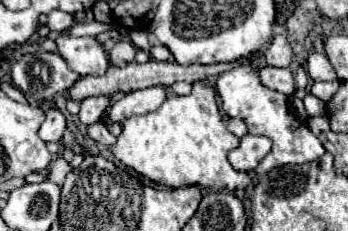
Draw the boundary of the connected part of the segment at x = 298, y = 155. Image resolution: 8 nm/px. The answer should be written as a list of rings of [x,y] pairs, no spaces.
[[[240,65],[240,67],[234,67],[232,71],[222,73],[216,79],[216,91],[222,99],[222,109],[228,117],[244,119],[250,133],[266,135],[272,139],[272,151],[256,167],[258,175],[264,175],[270,169],[280,167],[280,165],[298,165],[298,163],[314,161],[320,155],[324,155],[324,147],[318,141],[318,137],[308,129],[308,125],[304,121],[300,121],[290,111],[288,97],[278,91],[266,89],[260,83],[256,65]]]

